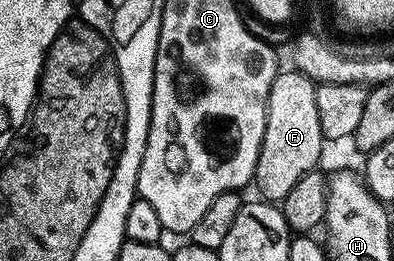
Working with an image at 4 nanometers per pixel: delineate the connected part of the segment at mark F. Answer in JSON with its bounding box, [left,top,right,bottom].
[254,67,325,203]

